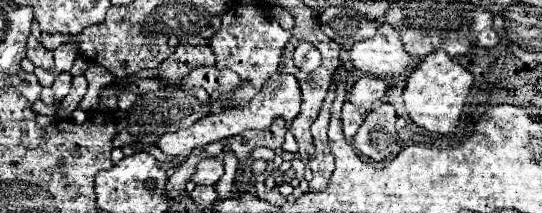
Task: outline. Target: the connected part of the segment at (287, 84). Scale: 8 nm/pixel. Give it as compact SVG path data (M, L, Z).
M274 73L264 83L262 91L248 105L234 107L234 109L220 109L218 113L210 113L204 119L196 121L188 129L178 129L174 133L166 133L166 135L158 137L156 145L160 145L160 149L166 155L188 157L190 151L196 149L196 147L204 147L208 143L234 137L234 135L242 133L246 129L266 129L272 123L272 119L276 119L276 117L284 117L286 121L292 121L300 113L300 105L302 105L302 93L300 93L300 85L298 85L296 77L290 75L290 73Z

